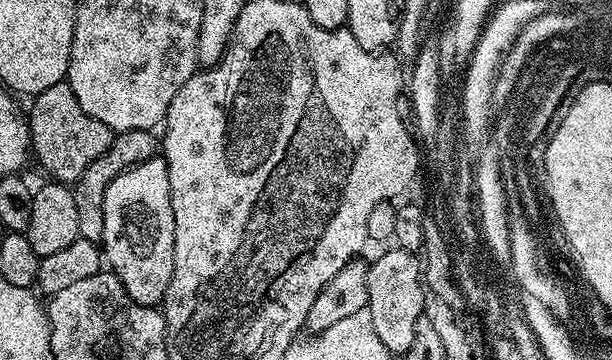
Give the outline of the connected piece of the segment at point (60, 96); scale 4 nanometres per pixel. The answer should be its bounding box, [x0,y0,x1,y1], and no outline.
[27,81,114,185]

